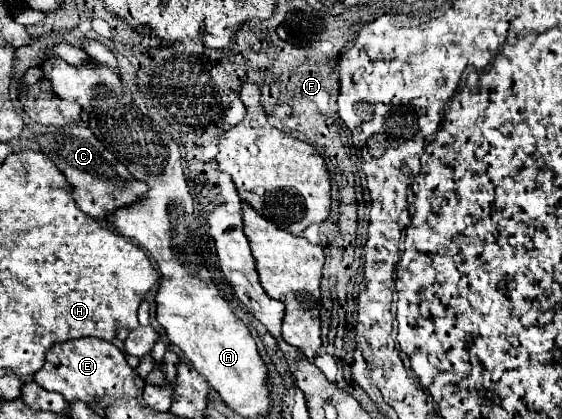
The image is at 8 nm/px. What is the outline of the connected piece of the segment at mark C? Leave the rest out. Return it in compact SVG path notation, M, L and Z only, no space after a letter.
M26 117L26 125L22 131L22 149L38 149L46 153L64 173L70 177L70 183L74 185L74 201L78 201L78 207L92 217L94 221L102 225L110 225L110 215L118 211L118 207L130 207L134 205L144 193L148 193L148 185L126 169L124 163L112 155L102 141L94 137L94 133L86 127L44 127Z

